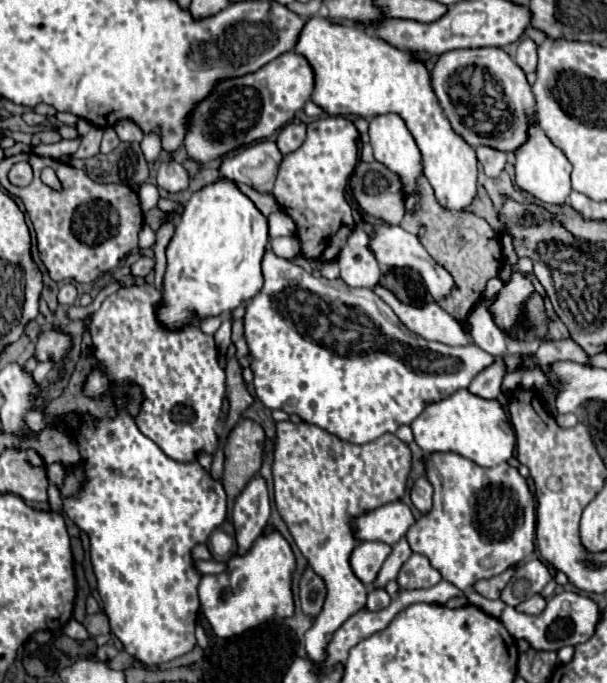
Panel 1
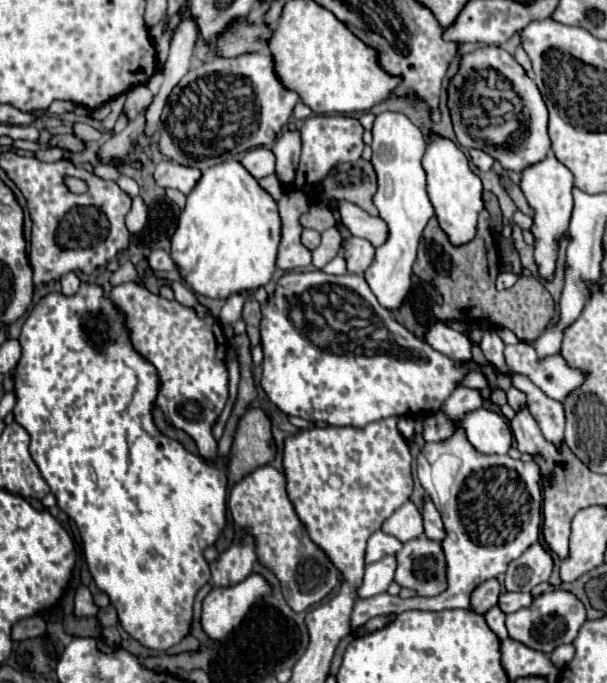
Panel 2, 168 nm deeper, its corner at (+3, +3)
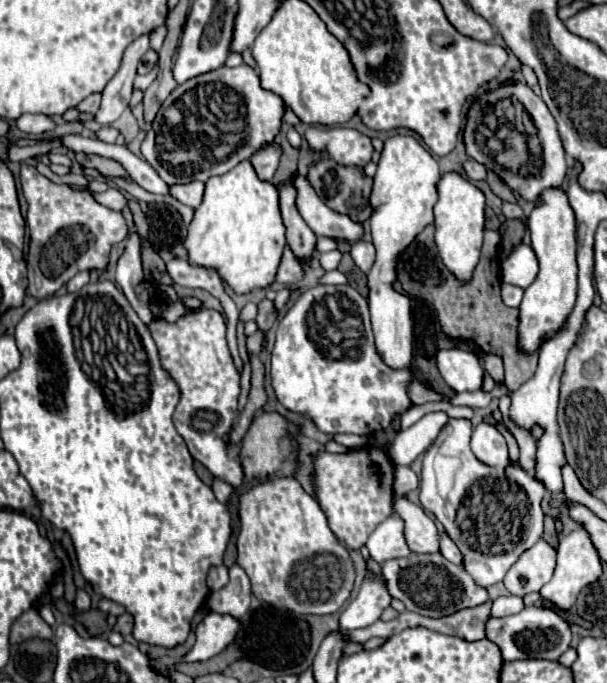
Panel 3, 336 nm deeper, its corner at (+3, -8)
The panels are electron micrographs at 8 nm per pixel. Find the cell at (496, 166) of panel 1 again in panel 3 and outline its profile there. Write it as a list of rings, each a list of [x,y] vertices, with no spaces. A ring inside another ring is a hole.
[[[467,158],[467,160],[463,160],[463,170],[467,172],[467,176],[471,178],[471,180],[485,180],[485,166],[483,164],[479,164],[477,160],[473,160],[473,158]]]

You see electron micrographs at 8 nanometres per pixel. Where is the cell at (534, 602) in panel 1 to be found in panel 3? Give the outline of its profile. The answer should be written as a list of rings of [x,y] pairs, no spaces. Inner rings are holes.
[[[501,596],[501,598],[493,600],[491,614],[493,616],[509,616],[509,614],[521,612],[523,608],[525,606],[523,606],[523,600],[519,596]]]

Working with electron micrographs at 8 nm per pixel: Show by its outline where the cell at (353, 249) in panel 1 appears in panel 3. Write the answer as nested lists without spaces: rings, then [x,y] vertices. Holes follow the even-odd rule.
[[[357,240],[351,248],[353,262],[367,274],[375,262],[375,246],[369,240]]]

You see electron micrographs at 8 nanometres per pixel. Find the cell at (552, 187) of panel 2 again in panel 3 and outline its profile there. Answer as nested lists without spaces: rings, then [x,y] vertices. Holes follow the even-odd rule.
[[[549,188],[543,192],[543,204],[537,204],[529,216],[531,246],[539,260],[539,274],[535,282],[525,288],[523,302],[519,306],[517,346],[525,354],[539,352],[541,346],[553,338],[567,322],[577,300],[577,262],[575,262],[575,214],[567,204],[567,194],[561,188]]]

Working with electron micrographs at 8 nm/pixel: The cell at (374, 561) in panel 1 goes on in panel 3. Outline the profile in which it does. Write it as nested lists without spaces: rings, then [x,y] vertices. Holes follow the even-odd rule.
[[[393,514],[393,516],[385,518],[373,530],[373,534],[367,540],[367,548],[369,548],[369,554],[377,562],[411,554],[407,540],[405,540],[405,534],[403,534],[403,526],[405,526],[403,520],[397,514]]]

